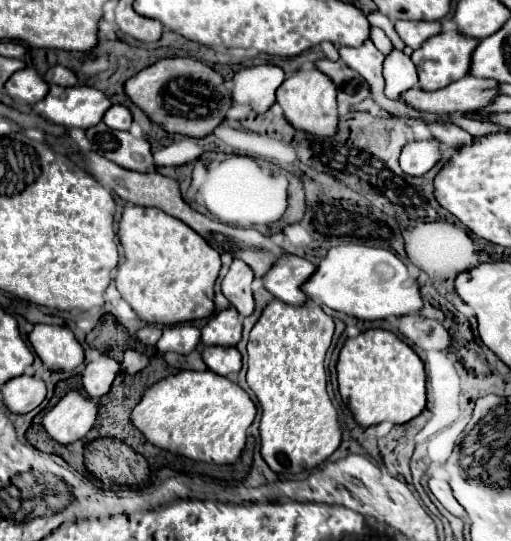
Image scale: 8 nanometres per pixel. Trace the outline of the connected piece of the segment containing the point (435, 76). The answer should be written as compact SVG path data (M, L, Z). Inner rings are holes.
M452 30L452 32L442 32L432 36L432 40L426 40L418 50L412 52L412 62L418 70L418 78L420 78L420 88L424 90L438 90L448 86L454 80L460 80L462 76L466 76L468 68L470 68L470 54L476 48L478 40L462 36L460 32Z

